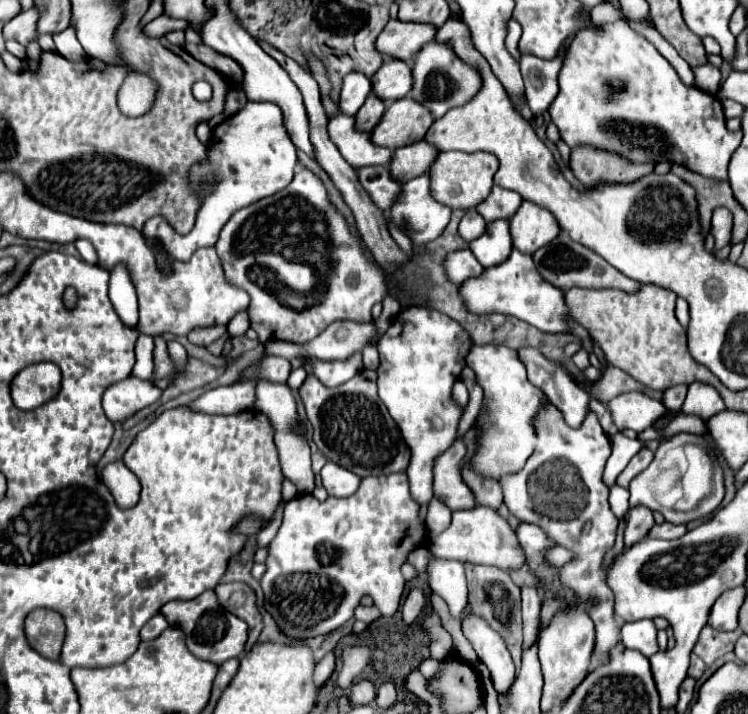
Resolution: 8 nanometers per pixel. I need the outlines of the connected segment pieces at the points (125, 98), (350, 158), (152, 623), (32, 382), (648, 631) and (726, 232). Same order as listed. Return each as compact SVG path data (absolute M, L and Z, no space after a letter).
M128 68L126 76L126 84L118 92L118 106L124 116L136 118L150 110L150 102L156 100L158 84L150 76L132 68Z
M338 114L328 122L328 132L330 140L338 146L340 154L352 168L360 166L388 166L392 160L394 150L382 148L372 144L370 132L356 130L356 118Z
M158 614L146 622L146 626L140 630L140 638L142 640L154 640L164 628L168 628L168 622L162 614Z
M32 364L14 378L12 400L22 410L34 410L58 394L60 380L60 368L56 364Z
M651 619L626 623L621 629L621 638L626 648L642 652L648 658L658 652L656 626Z
M716 208L714 210L712 234L716 238L716 250L730 244L730 240L732 240L732 214L727 208Z

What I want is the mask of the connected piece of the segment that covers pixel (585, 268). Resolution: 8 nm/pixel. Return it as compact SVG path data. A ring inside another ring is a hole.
M560 232L560 236L554 238L554 242L536 250L534 252L534 262L540 270L540 274L564 292L570 290L572 286L578 286L578 288L596 288L596 290L614 288L614 290L622 290L626 294L636 294L642 286L640 282L634 282L634 280L626 278L624 274L620 274L618 270L614 270L602 256L592 252L590 248L574 242L566 232Z

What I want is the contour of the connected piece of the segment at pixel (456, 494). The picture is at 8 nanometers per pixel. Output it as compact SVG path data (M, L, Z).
M456 440L450 450L446 450L434 466L434 496L440 498L450 510L474 508L474 494L470 494L468 486L462 482L460 466L466 456L466 446L462 440Z

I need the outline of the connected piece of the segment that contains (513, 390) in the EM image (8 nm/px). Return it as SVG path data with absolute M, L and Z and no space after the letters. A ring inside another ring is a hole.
M473 346L466 357L466 364L476 372L478 384L484 388L484 406L476 418L476 422L484 428L484 434L472 468L482 476L500 480L506 474L518 472L532 454L536 444L532 418L546 396L528 382L526 368L516 350L506 346Z

